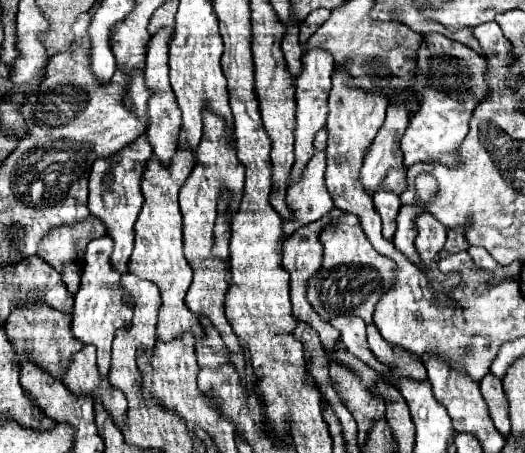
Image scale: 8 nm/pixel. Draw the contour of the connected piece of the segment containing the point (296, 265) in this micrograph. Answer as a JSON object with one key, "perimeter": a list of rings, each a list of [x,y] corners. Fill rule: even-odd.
{"perimeter":[[[324,215],[322,219],[300,227],[294,235],[290,235],[284,241],[284,245],[282,245],[282,267],[290,273],[290,299],[292,299],[292,307],[294,307],[294,317],[298,321],[306,321],[308,325],[312,325],[318,331],[324,349],[332,349],[334,343],[340,339],[340,333],[330,323],[324,323],[318,317],[318,313],[310,307],[310,303],[306,301],[306,283],[312,275],[316,275],[316,271],[320,271],[320,265],[322,265],[322,243],[318,239],[318,231],[322,231],[322,227],[326,227],[326,219],[330,219],[330,215],[328,217]]]}

